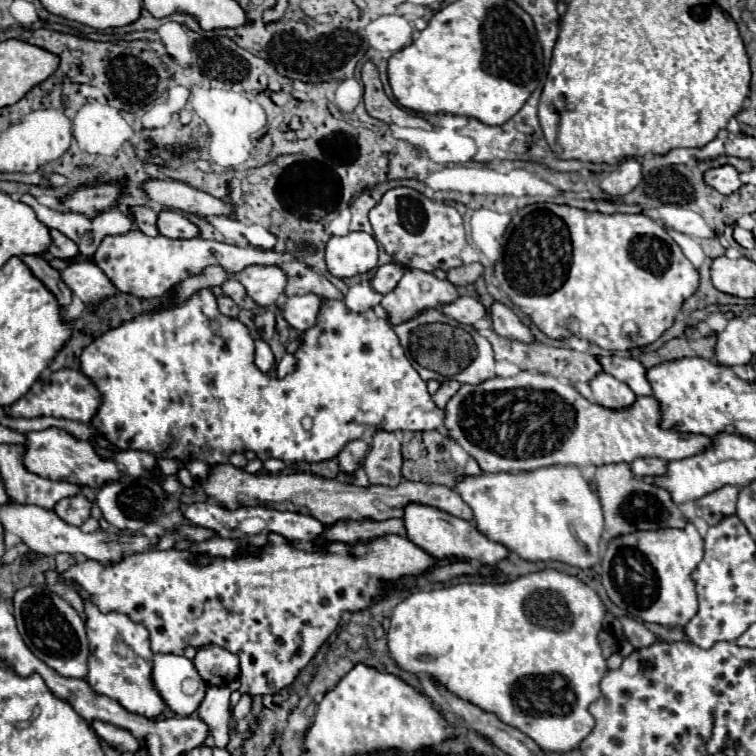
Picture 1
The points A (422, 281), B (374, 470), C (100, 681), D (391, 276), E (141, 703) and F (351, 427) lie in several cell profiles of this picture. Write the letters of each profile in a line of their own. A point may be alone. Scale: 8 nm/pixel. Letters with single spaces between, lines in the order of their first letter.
A
B
C E
D
F

